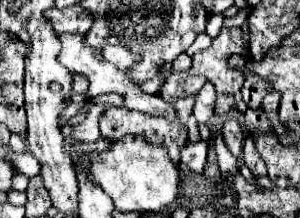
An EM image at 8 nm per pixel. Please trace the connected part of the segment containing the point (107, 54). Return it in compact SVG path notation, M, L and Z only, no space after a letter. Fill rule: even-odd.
M106 45L104 49L102 49L102 57L106 59L106 61L112 61L118 69L122 69L122 71L128 71L130 67L132 67L132 63L136 61L136 55L134 53L130 53L126 47L122 47L122 45Z

